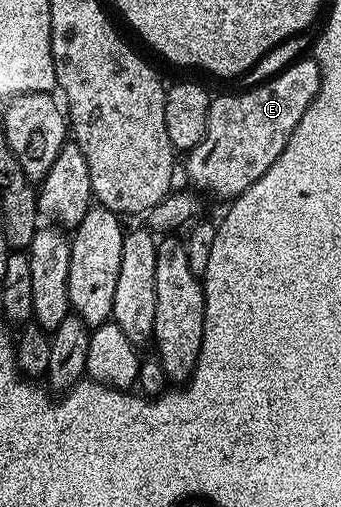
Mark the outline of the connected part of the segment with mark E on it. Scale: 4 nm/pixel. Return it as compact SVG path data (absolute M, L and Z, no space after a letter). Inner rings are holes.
M308 60L295 62L278 77L246 93L225 93L210 100L207 131L197 146L188 150L185 161L185 173L193 180L194 190L209 192L213 197L238 197L279 159L287 139L291 139L299 119L303 119L303 111L307 111L321 86L316 60Z

